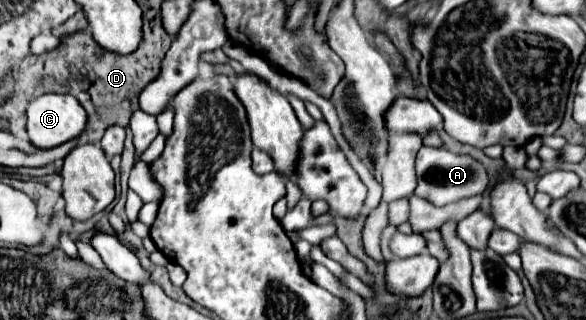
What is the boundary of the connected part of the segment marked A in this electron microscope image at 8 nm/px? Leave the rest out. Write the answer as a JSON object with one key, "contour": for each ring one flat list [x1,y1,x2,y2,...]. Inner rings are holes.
{"contour":[[422,145,416,155,416,175,418,175,418,189,416,197,430,201,436,207,472,197,472,195,484,195,490,187,490,177,484,165,470,157,470,155,456,155,442,147,426,147]]}

